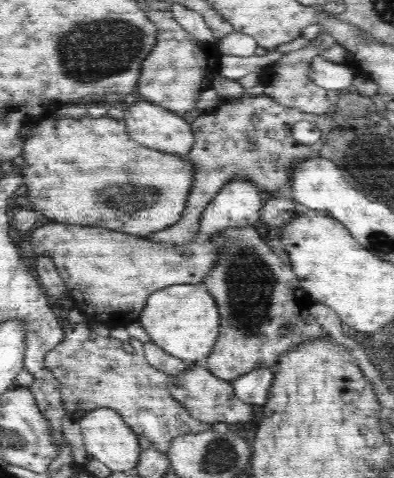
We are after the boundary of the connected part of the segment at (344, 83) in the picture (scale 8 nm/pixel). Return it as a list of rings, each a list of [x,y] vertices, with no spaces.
[[[321,59],[313,61],[309,68],[311,81],[326,90],[341,91],[353,85],[353,79],[357,76],[354,70],[349,70],[347,65],[327,64]]]

